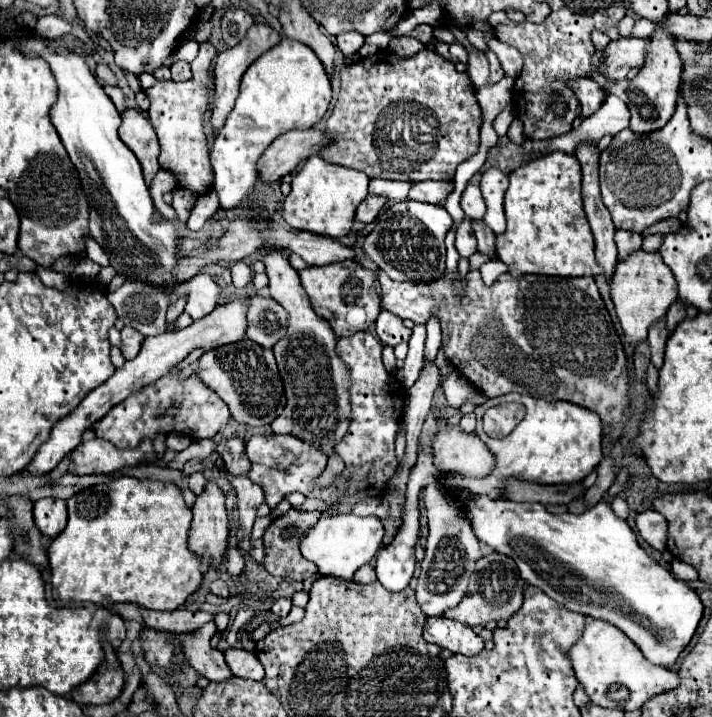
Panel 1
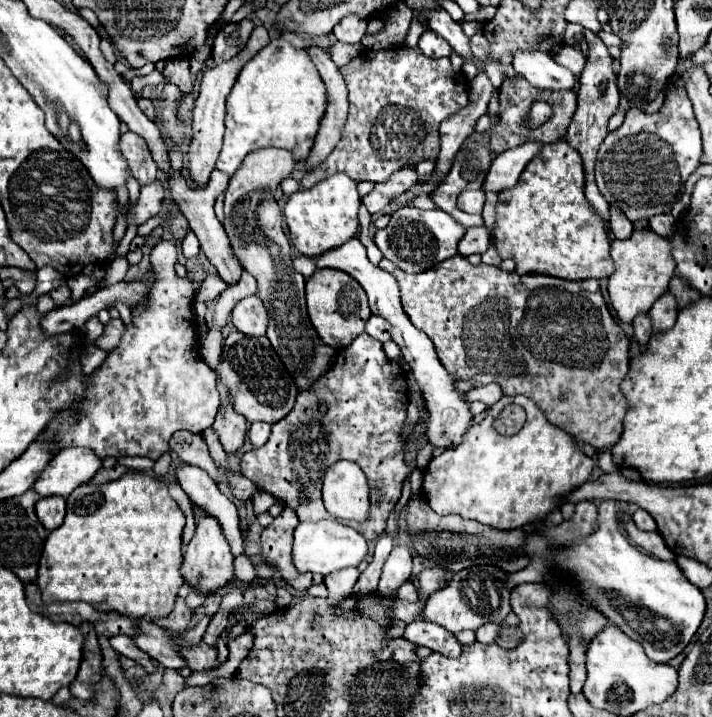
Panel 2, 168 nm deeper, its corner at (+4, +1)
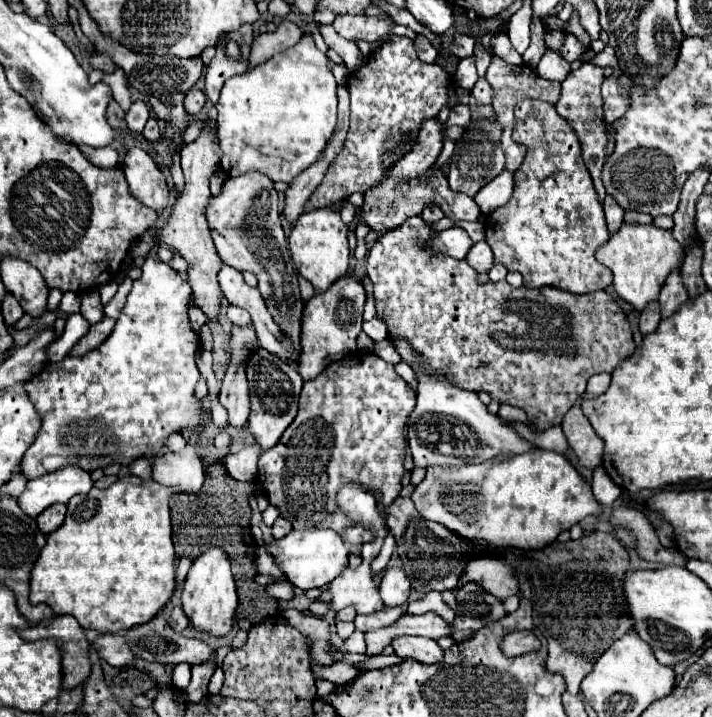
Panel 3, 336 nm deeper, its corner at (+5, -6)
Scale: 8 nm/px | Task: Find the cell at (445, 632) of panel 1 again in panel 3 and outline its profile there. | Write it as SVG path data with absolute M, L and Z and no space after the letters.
M396 637L392 641L392 647L398 657L414 659L426 665L442 661L442 655L444 655L440 645L428 637Z

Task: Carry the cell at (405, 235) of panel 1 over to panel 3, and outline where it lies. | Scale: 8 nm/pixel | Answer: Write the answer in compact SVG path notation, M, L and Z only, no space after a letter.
M452 227L446 231L438 231L434 235L434 239L430 241L430 249L434 251L442 251L454 259L466 259L468 251L472 249L472 239L468 237L468 233L460 227Z

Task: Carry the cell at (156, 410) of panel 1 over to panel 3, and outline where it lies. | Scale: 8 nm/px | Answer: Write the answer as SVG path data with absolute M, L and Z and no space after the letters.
M148 257L142 265L142 277L134 281L110 337L82 357L64 357L58 363L48 363L40 375L24 383L42 419L42 427L20 463L20 473L26 479L36 479L68 465L78 465L84 471L104 469L110 463L130 465L142 455L152 457L162 451L170 431L206 429L206 417L194 399L194 387L200 379L194 353L200 347L200 339L186 315L190 295L190 285L172 267Z

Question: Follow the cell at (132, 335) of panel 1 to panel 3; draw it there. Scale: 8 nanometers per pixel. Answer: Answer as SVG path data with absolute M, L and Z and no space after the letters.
M104 317L100 323L96 325L90 325L90 331L86 333L86 337L82 337L72 349L70 349L70 355L86 355L90 349L98 347L108 335L110 331L114 329L114 319L112 317Z

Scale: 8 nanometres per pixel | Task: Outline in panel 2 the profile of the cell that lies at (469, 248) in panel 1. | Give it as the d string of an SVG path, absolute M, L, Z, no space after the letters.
M479 226L479 228L469 228L463 234L463 238L457 244L457 250L461 256L471 256L485 252L487 244L489 244L489 232L485 226Z

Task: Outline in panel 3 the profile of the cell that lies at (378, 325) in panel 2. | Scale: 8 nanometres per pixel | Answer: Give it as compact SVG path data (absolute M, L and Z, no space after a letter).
M374 317L374 319L368 321L368 323L364 323L364 331L366 331L366 335L368 335L372 341L382 341L382 339L388 337L388 331L386 331L384 321L378 319L378 317Z

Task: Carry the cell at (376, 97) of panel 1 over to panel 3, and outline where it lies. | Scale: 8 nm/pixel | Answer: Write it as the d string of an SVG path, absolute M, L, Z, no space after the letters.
M392 35L380 49L376 49L370 55L370 59L364 67L350 73L350 77L348 77L348 93L350 93L350 109L352 109L350 131L348 131L342 153L328 167L324 181L312 193L310 203L314 207L326 207L328 203L344 201L348 195L352 195L356 191L364 193L370 185L376 185L382 179L384 171L388 167L392 167L406 151L412 149L422 121L436 117L438 111L448 103L448 87L450 87L448 73L438 65L422 63L414 51L412 39Z

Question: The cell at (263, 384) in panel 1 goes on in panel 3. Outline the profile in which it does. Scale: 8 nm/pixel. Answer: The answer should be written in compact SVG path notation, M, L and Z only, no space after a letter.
M262 347L252 351L246 373L248 373L250 401L252 401L252 411L248 417L248 431L256 439L256 443L262 447L262 451L268 451L274 445L278 445L282 433L296 417L298 397L300 397L304 381L298 375L294 365L282 363L282 359L266 353L266 349L262 349Z

